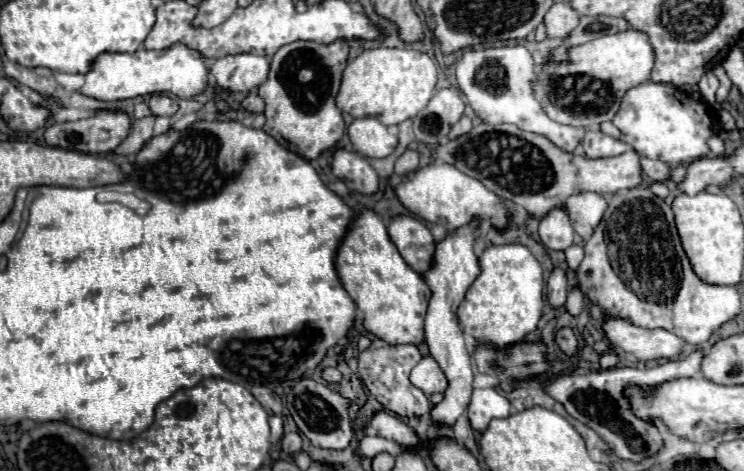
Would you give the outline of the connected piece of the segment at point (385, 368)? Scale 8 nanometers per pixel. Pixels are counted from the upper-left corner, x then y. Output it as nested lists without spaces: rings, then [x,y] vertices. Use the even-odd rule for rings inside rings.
[[[374,339],[372,345],[360,353],[358,357],[358,373],[366,389],[378,399],[378,403],[386,409],[396,413],[398,417],[422,417],[430,413],[428,397],[410,383],[412,367],[422,359],[416,345],[388,345],[382,339]]]

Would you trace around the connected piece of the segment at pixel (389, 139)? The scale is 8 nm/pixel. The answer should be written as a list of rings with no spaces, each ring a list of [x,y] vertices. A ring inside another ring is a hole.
[[[374,117],[354,119],[348,127],[348,137],[354,149],[370,159],[388,157],[398,143],[398,137],[390,135],[388,129]]]

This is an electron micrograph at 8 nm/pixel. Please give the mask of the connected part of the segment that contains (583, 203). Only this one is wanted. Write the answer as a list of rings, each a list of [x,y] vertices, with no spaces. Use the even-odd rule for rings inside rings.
[[[580,193],[580,195],[572,195],[566,201],[570,219],[572,219],[572,227],[574,231],[588,241],[596,229],[596,225],[600,223],[608,203],[602,195],[598,193]]]

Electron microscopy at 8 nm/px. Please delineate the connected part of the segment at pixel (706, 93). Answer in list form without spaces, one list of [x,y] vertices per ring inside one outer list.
[[[708,71],[702,79],[700,79],[700,83],[698,83],[698,87],[700,87],[700,93],[702,93],[702,99],[706,101],[706,103],[714,103],[716,101],[716,89],[718,89],[718,79],[714,77],[714,73],[712,71]]]

